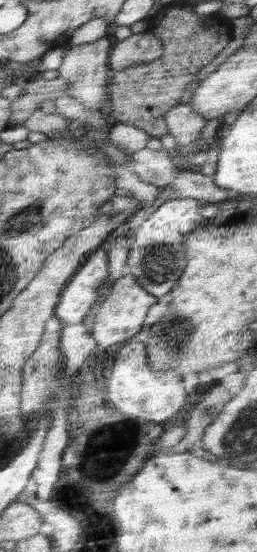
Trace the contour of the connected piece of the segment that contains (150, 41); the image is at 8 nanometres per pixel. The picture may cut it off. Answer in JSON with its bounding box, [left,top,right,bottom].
[109,32,162,73]

